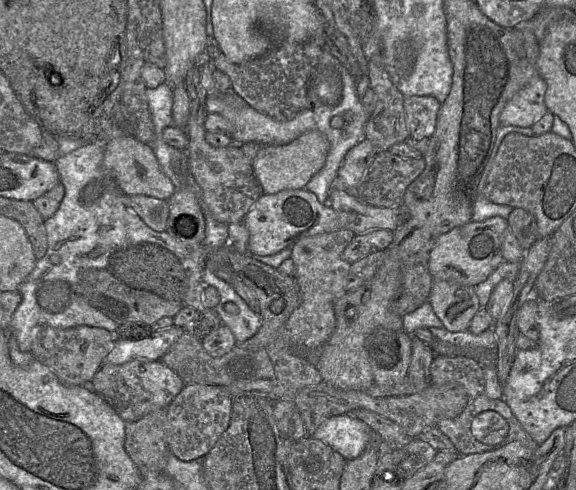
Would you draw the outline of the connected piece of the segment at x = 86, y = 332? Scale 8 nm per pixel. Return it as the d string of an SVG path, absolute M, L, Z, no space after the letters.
M78 326L57 329L46 327L37 336L30 352L36 360L46 365L62 384L83 386L90 384L116 341L114 334L103 328Z

